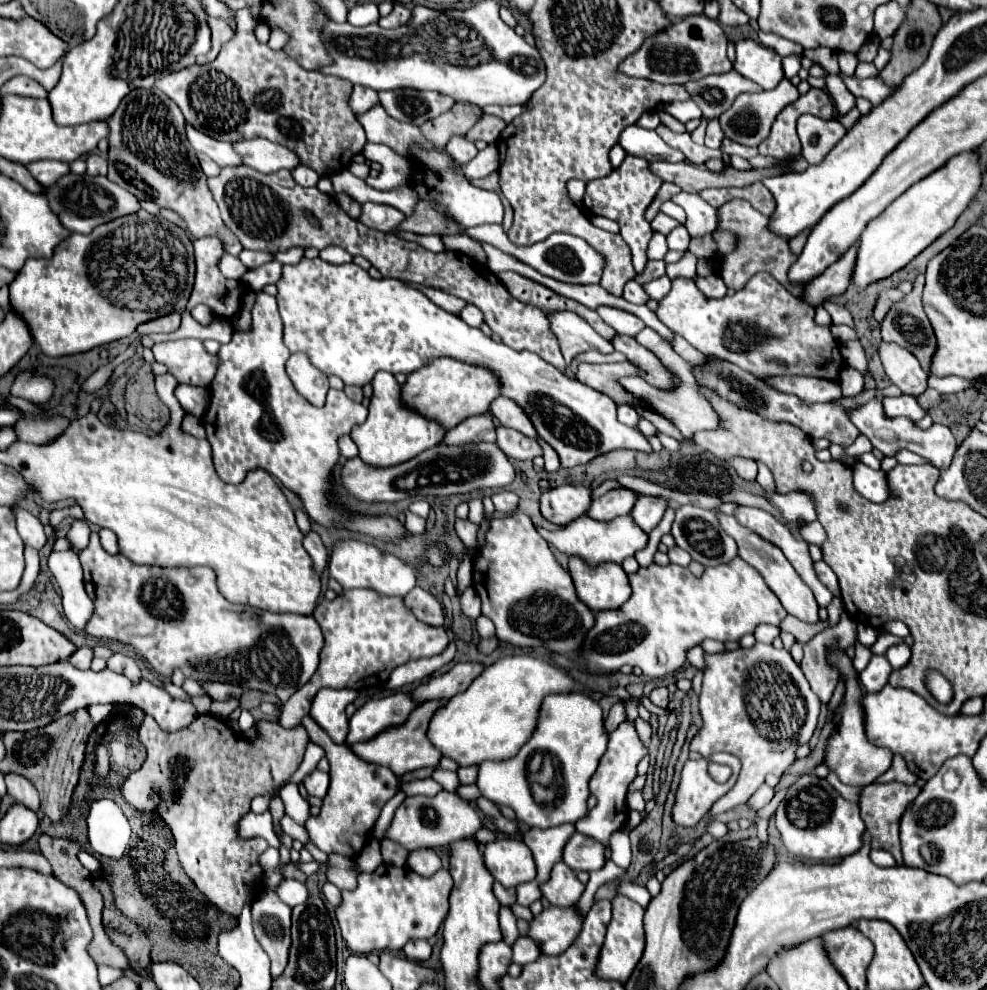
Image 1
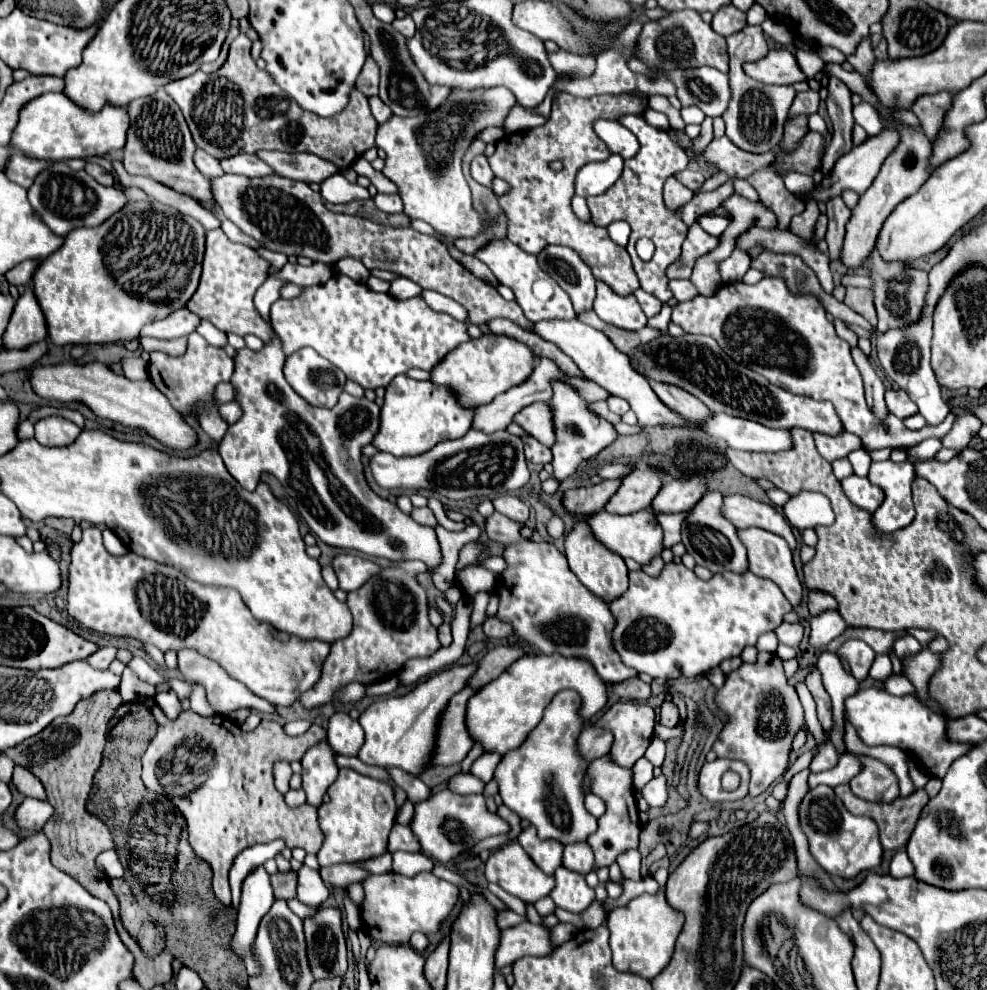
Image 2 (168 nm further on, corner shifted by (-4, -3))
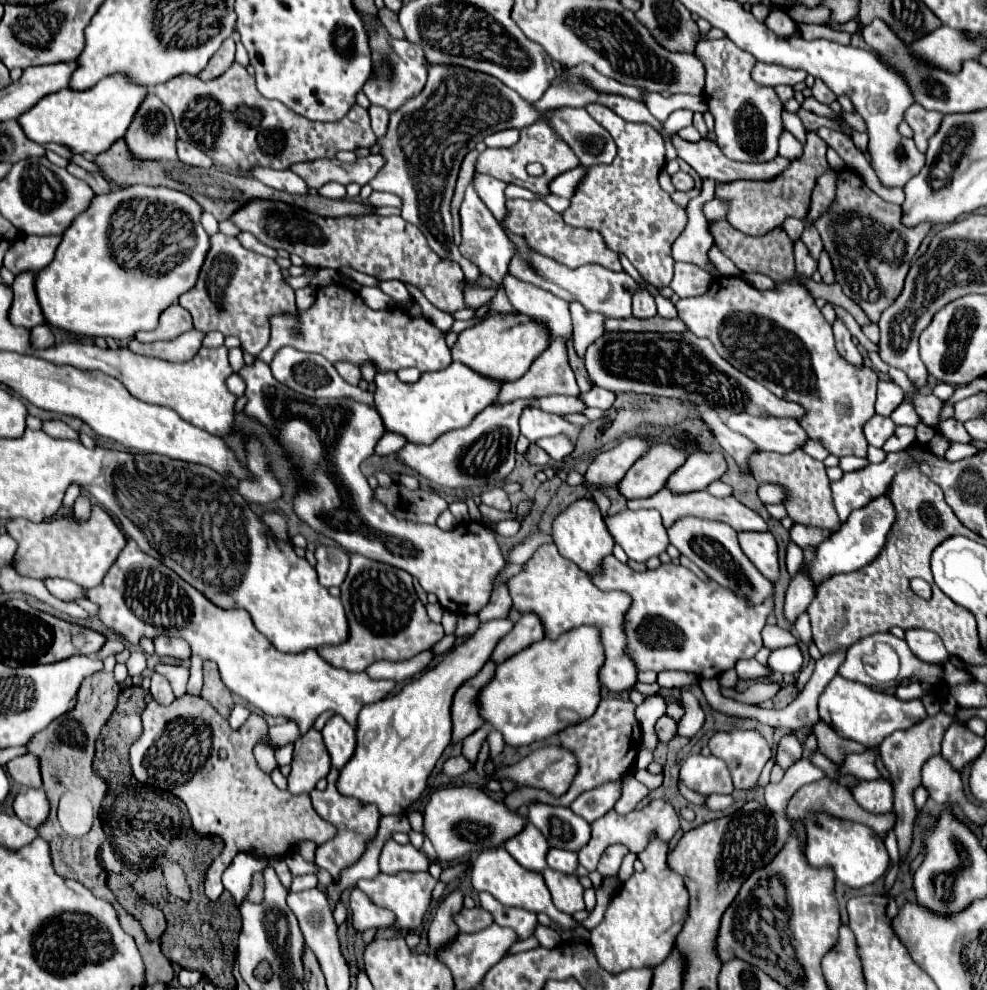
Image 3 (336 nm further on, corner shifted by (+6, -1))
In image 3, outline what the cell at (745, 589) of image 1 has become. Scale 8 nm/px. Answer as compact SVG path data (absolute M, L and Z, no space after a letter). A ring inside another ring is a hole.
M607 556L601 562L601 572L593 574L591 580L599 590L623 590L631 594L633 604L625 616L627 622L625 634L631 658L635 658L639 670L655 670L655 672L683 670L683 672L693 672L699 678L717 678L725 670L735 668L737 660L753 658L759 652L759 648L763 646L761 630L765 626L767 616L773 612L773 598L765 600L759 606L749 608L747 602L735 596L731 590L717 586L713 580L703 582L691 570L675 564L661 564L655 570L635 572L627 564L621 564L615 556Z

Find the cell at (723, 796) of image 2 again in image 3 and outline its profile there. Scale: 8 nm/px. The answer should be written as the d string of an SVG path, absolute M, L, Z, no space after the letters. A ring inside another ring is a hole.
M703 754L689 756L681 766L679 780L683 780L691 790L705 796L733 792L731 774L725 762L715 756L703 756Z

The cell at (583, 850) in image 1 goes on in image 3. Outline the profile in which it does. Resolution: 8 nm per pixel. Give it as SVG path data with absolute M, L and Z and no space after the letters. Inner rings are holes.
M551 848L547 852L547 864L551 870L557 870L561 874L575 874L579 862L577 862L577 854L571 854L569 850Z

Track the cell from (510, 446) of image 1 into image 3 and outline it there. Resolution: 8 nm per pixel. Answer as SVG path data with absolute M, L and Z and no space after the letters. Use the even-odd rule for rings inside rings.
M531 444L529 446L529 450L525 452L525 458L529 460L529 464L535 464L535 466L545 466L545 464L549 464L549 454L543 450L543 448L539 448L537 444Z

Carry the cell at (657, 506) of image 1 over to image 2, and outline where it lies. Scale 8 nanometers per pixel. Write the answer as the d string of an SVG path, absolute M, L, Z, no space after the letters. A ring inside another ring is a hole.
M679 478L671 484L663 486L659 494L653 498L651 512L657 516L657 512L687 512L691 510L701 494L705 492L705 480L701 478Z

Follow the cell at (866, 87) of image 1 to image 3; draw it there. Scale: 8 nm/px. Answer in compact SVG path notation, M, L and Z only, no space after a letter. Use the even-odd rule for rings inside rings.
M913 104L907 110L907 122L909 122L909 126L917 128L917 136L913 136L913 140L915 140L917 148L919 148L919 152L927 152L927 140L939 130L941 118L943 118L943 114L925 110L919 104Z

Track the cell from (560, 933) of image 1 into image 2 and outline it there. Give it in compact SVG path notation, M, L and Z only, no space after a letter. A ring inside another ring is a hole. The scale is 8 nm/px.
M525 920L501 932L501 942L495 952L495 968L513 964L523 956L547 956L553 948L551 928Z

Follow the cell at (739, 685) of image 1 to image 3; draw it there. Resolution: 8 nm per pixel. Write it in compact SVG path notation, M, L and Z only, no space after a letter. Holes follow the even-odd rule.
M731 730L717 732L709 740L711 754L721 758L731 776L735 788L755 788L759 774L771 758L771 748L765 738L755 730Z

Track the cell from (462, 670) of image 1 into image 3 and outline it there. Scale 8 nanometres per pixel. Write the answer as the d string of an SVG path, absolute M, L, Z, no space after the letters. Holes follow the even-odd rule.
M525 614L515 628L495 646L491 660L501 664L503 660L511 658L513 654L517 654L519 650L531 646L533 642L537 642L539 638L545 638L545 630L543 630L543 622L539 622L537 614Z

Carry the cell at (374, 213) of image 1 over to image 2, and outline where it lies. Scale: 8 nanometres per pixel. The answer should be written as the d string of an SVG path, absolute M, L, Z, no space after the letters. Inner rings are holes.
M377 194L377 196L373 198L373 202L375 202L375 206L377 206L381 212L385 212L385 214L399 214L399 212L403 212L403 204L401 204L401 198L399 198L397 194L391 194L391 196L387 196L387 194Z

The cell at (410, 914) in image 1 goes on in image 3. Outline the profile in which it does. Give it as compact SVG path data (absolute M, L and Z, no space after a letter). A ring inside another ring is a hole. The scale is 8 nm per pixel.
M399 872L399 874L393 874L393 876L379 874L373 880L359 880L357 888L361 888L377 906L393 910L395 916L397 916L395 926L413 930L421 924L421 920L423 920L423 916L425 916L425 912L431 904L431 890L435 888L435 884L437 884L437 880L429 872L415 872L415 874Z

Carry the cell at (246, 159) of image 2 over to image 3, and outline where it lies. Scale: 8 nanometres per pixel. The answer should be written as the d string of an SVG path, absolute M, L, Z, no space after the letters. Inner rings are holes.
M255 168L253 178L257 178L259 182L275 188L275 190L283 190L289 194L309 194L309 186L303 182L303 178L299 178L295 172L291 170L271 170L271 168Z

